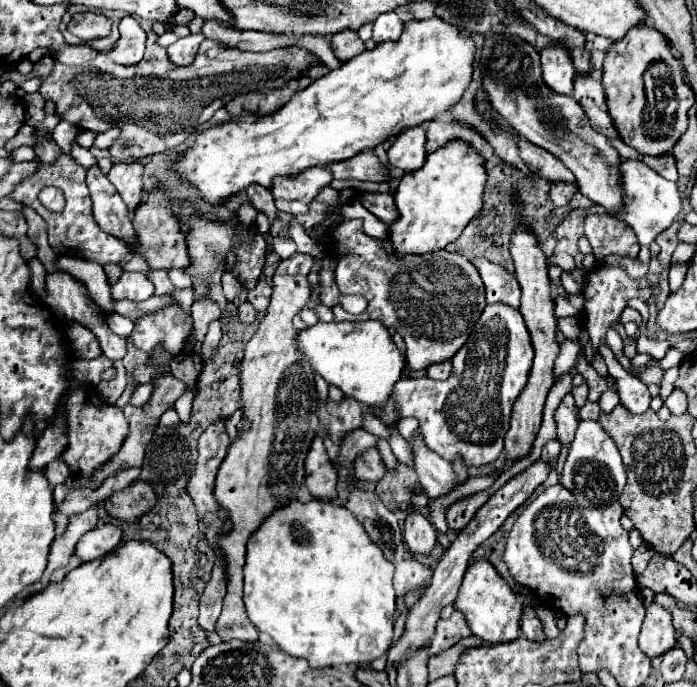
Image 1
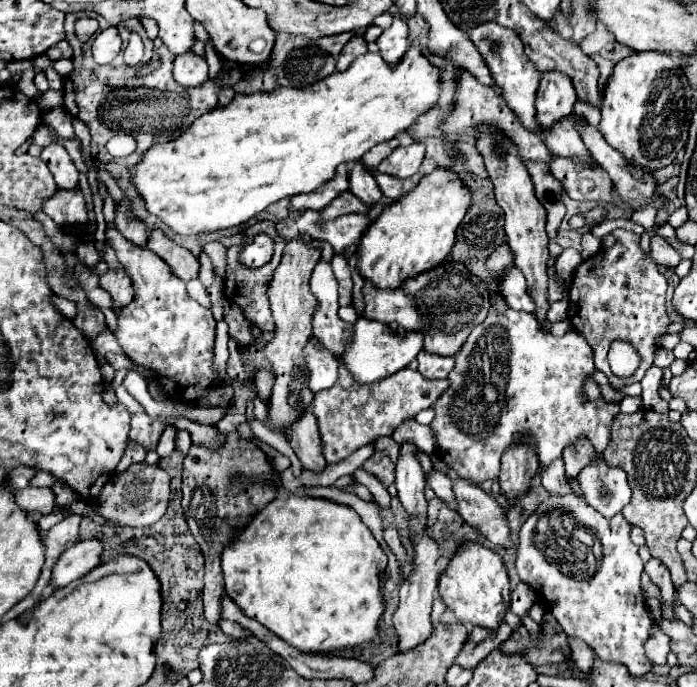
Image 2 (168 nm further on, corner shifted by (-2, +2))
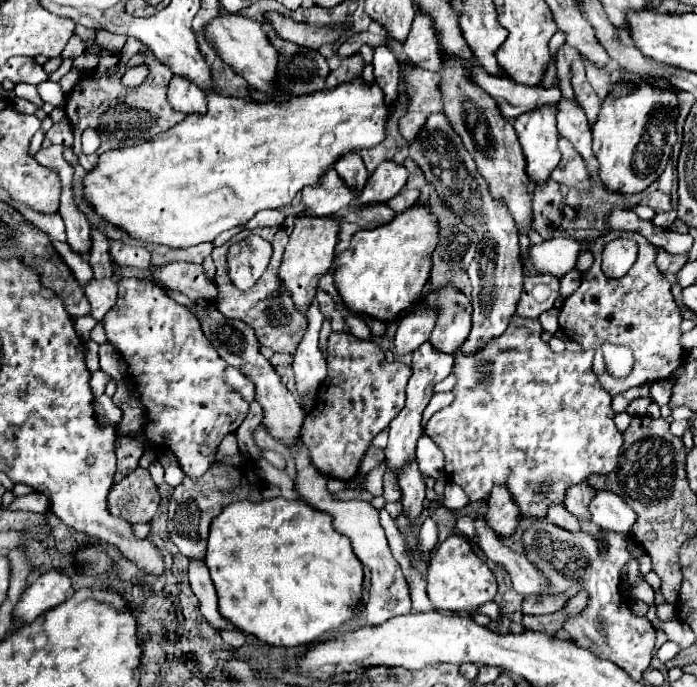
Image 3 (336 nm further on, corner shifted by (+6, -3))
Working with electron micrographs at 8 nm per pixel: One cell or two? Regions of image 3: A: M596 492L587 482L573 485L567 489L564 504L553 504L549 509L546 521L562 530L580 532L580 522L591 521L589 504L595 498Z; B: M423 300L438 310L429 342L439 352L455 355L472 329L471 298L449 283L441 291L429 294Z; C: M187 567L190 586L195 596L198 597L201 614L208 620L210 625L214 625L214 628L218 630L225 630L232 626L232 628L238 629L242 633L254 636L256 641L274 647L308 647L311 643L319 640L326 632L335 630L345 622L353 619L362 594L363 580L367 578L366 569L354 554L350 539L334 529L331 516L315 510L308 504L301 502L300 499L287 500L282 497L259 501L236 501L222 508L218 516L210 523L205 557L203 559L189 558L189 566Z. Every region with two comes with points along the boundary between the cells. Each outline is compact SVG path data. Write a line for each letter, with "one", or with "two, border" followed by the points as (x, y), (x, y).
A: two, border (562, 505), (570, 514), (579, 522)
B: one
C: two, border (203, 559), (215, 591), (217, 610), (230, 625)

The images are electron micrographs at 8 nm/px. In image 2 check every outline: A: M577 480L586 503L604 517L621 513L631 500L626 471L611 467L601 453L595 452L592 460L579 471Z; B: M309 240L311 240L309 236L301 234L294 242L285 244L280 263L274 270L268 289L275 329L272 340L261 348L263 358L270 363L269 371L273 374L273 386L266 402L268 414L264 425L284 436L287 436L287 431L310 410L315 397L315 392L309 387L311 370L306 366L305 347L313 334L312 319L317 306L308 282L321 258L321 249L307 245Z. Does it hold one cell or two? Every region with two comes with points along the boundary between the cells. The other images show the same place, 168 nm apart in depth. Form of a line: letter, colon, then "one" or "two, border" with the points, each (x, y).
A: one
B: one

